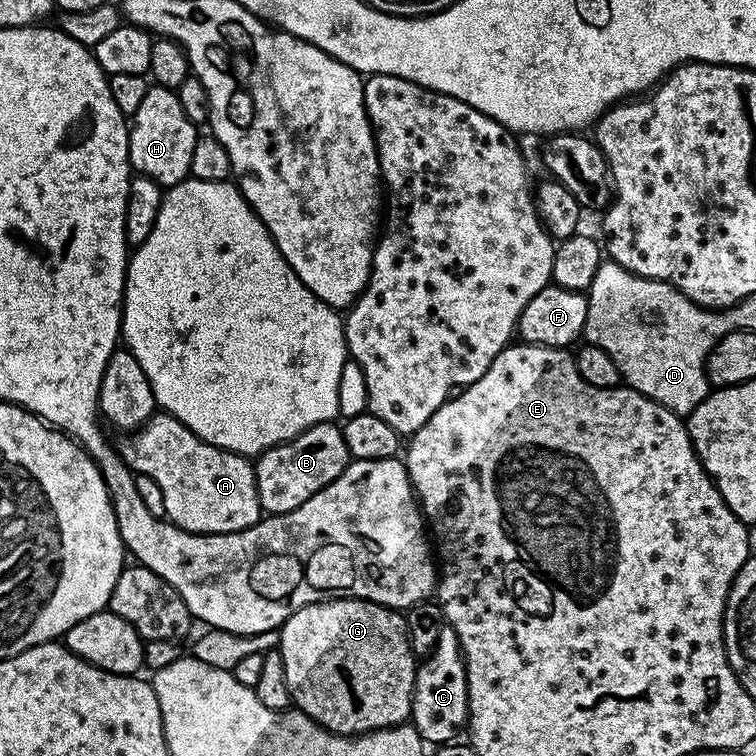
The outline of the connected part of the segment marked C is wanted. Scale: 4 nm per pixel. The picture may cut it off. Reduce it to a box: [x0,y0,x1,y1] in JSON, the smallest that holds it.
[411,626,468,746]

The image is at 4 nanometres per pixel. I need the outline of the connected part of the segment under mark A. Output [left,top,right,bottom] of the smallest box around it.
[118,414,262,536]

